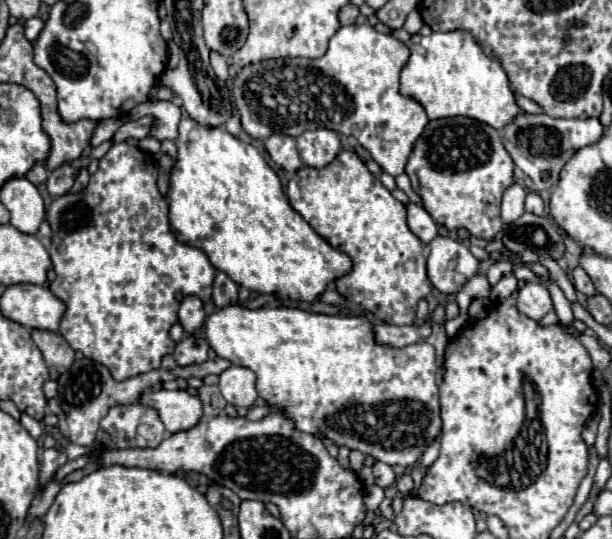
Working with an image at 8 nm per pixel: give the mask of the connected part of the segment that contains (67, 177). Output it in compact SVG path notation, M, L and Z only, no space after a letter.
M58 166L56 170L50 172L48 180L46 180L46 188L50 192L50 196L58 196L58 194L68 194L72 184L74 184L74 174L78 174L78 168L74 166Z

